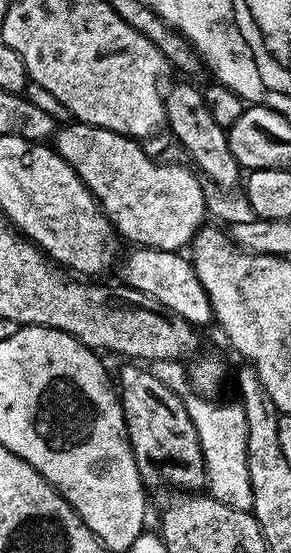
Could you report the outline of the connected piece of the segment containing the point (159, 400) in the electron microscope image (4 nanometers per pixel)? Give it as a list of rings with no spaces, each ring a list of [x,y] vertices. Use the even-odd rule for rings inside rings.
[[[124,365],[118,375],[118,394],[124,410],[124,424],[128,430],[128,443],[134,453],[136,468],[145,488],[164,487],[183,492],[199,492],[205,486],[204,454],[186,413],[186,405],[154,373],[144,365]]]

